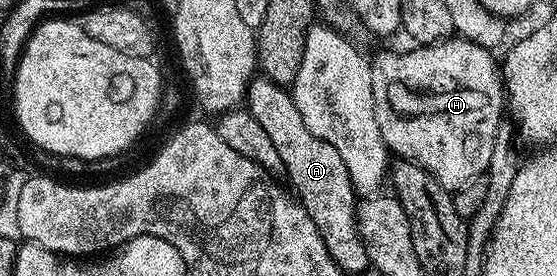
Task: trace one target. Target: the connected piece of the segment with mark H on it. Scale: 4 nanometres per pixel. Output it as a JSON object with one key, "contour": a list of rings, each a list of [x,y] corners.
{"contour":[[[458,35],[452,36],[445,41],[439,41],[436,45],[420,45],[411,47],[408,53],[383,53],[379,58],[371,61],[371,78],[373,79],[373,99],[375,100],[375,118],[377,127],[381,131],[381,139],[388,150],[396,154],[396,158],[411,161],[419,165],[425,171],[429,171],[441,183],[441,187],[452,191],[460,190],[463,186],[469,185],[476,179],[482,178],[487,171],[487,164],[493,155],[493,143],[499,130],[501,122],[505,117],[505,90],[500,66],[497,64],[497,57],[490,49],[478,46],[477,43],[467,41],[466,38]]]}

